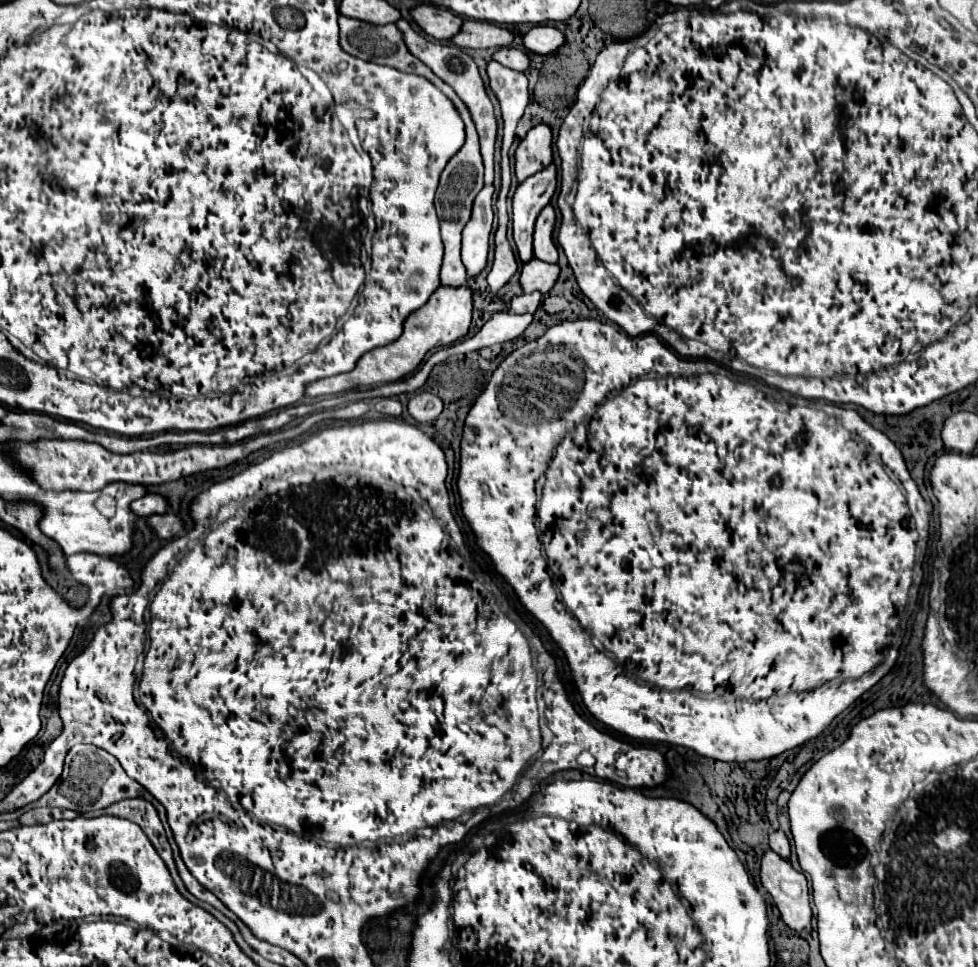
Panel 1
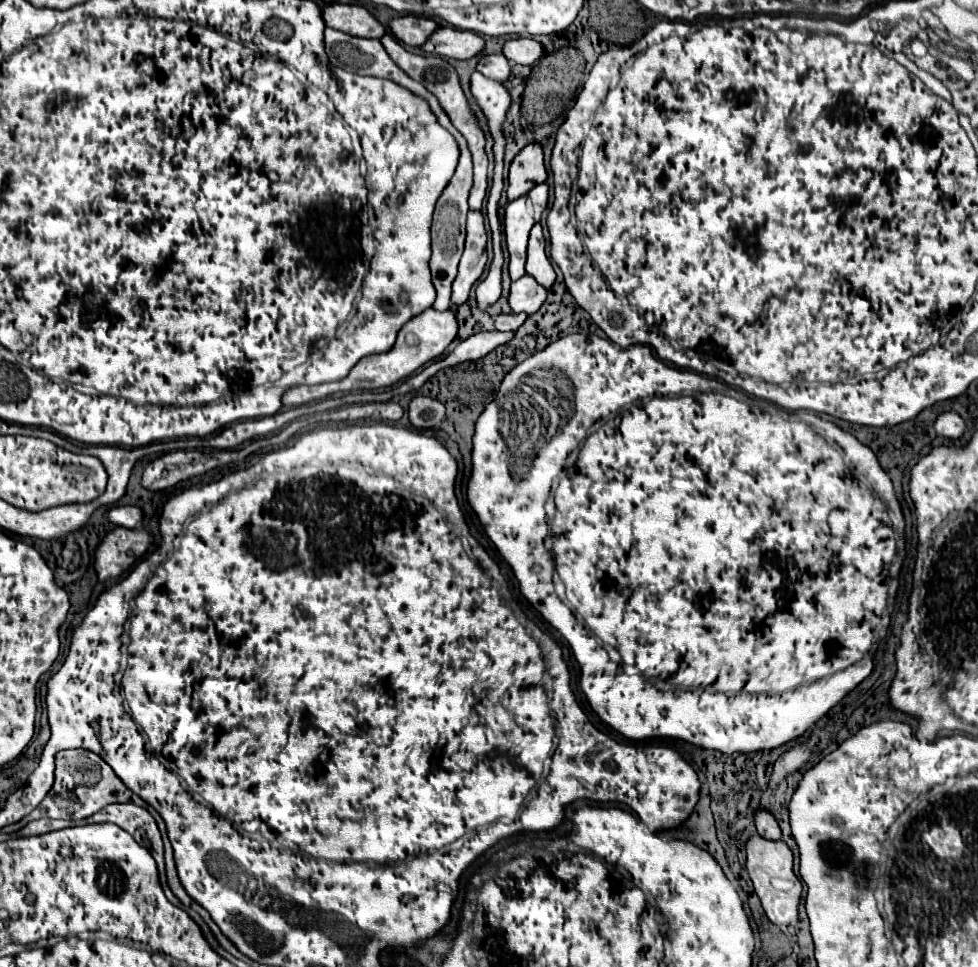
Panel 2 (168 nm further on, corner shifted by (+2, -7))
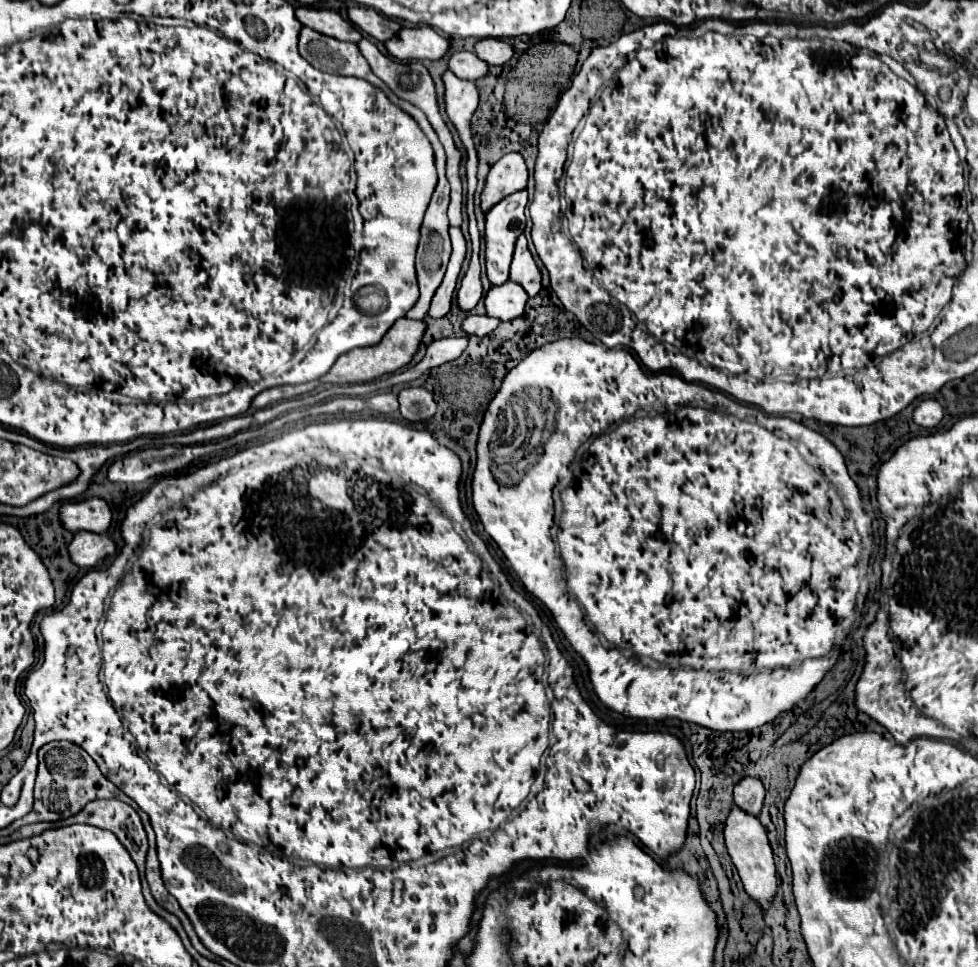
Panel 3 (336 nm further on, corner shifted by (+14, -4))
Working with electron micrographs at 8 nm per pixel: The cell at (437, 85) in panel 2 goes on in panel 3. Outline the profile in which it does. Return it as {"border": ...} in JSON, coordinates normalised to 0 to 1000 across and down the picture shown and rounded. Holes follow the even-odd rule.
{"border":[[[370,40],[366,44],[370,57],[374,59],[374,63],[378,65],[380,73],[409,100],[409,102],[415,102],[419,107],[423,107],[425,111],[429,111],[436,119],[438,119],[438,125],[442,127],[442,131],[446,133],[446,138],[450,140],[450,146],[454,148],[454,154],[456,154],[456,160],[458,160],[458,175],[456,175],[456,181],[458,181],[458,187],[460,187],[460,193],[462,193],[462,202],[460,202],[460,214],[458,214],[458,226],[460,226],[460,233],[470,233],[472,231],[472,210],[474,210],[474,200],[472,200],[472,185],[470,185],[470,169],[472,169],[472,156],[466,152],[464,148],[464,142],[462,142],[462,135],[458,133],[452,117],[450,117],[450,111],[448,111],[448,96],[446,96],[446,88],[442,84],[442,78],[440,73],[429,65],[429,63],[407,63],[395,55],[391,55],[378,40]]]}

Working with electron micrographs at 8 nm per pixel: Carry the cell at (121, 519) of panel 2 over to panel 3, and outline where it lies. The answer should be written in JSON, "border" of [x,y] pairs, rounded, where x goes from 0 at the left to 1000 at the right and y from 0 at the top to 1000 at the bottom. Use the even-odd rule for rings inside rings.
{"border":[[[88,516],[78,520],[67,520],[61,526],[61,539],[72,549],[96,549],[108,551],[115,541],[115,526],[106,516]]]}

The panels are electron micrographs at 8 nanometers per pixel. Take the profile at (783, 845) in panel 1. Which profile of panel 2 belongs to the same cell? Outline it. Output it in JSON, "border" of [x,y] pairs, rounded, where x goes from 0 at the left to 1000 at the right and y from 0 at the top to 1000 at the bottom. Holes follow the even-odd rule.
{"border":[[[773,838],[771,852],[773,852],[773,858],[775,858],[777,865],[787,867],[787,869],[798,869],[800,867],[798,854],[796,854],[793,846],[785,838]]]}

